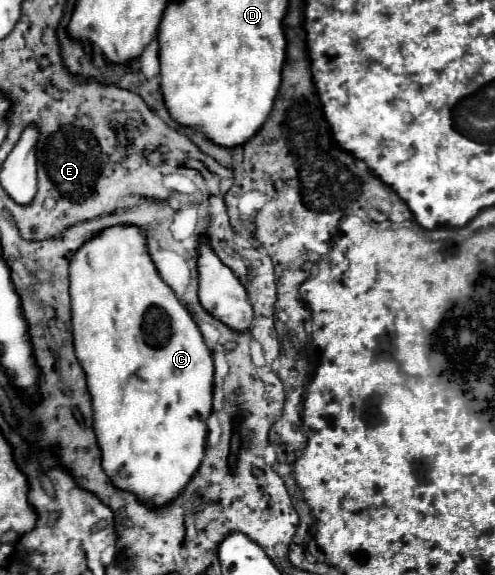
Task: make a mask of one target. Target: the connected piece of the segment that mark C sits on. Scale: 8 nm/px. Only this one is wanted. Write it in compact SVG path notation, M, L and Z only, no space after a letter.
M113 225L99 231L95 237L85 241L73 255L69 265L71 277L71 327L73 327L73 343L75 355L87 375L87 387L93 397L93 427L97 431L97 441L103 453L103 467L105 473L113 479L113 485L125 491L133 491L145 505L161 507L175 499L179 491L183 491L185 483L189 483L191 475L201 465L205 445L207 445L207 417L211 413L211 399L213 399L213 355L207 347L197 323L193 321L187 307L177 299L175 291L161 279L151 255L149 243L143 229L135 225Z

